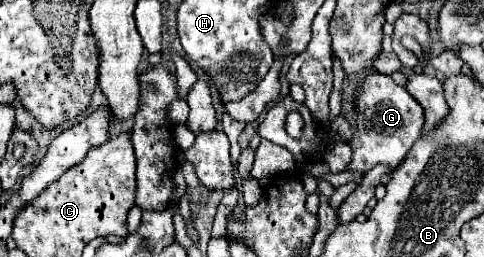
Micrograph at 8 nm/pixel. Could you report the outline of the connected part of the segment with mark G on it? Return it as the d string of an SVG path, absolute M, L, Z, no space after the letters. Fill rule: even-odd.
M367 72L367 76L359 82L357 94L355 94L355 132L349 140L353 148L351 162L345 166L347 172L369 172L377 164L389 166L393 172L409 152L409 148L415 144L415 140L421 136L423 130L423 108L421 104L409 96L409 92L403 86L397 86L391 76L379 74L379 72Z

